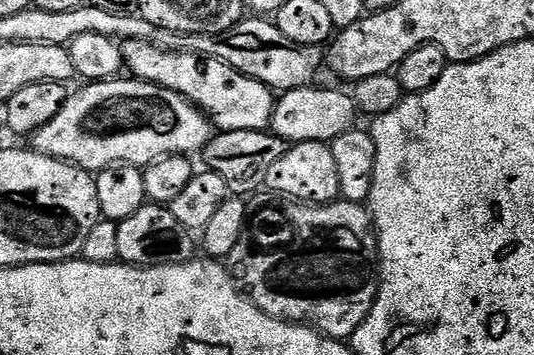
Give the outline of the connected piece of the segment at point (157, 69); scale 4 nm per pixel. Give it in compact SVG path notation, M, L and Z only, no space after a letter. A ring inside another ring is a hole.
M126 39L122 43L123 65L132 79L157 84L185 96L203 111L216 131L249 132L267 130L275 116L276 91L261 80L237 72L219 58L205 58L201 54L189 54L186 50L172 48L162 50L154 41Z

